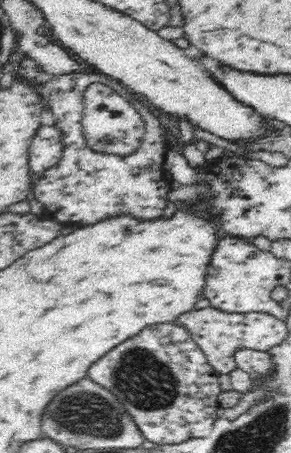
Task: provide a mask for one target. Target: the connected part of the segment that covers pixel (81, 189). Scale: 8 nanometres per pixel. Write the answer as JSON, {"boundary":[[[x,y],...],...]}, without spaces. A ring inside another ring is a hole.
{"boundary":[[[72,71],[53,75],[45,83],[37,85],[43,103],[56,117],[56,125],[63,134],[63,154],[56,165],[52,165],[42,171],[44,177],[34,179],[34,195],[36,199],[48,207],[46,211],[58,221],[58,223],[82,223],[92,225],[100,219],[130,213],[134,217],[144,219],[158,219],[164,215],[166,197],[168,197],[168,183],[164,179],[162,167],[165,155],[170,149],[168,132],[162,129],[158,117],[150,113],[150,109],[138,101],[126,87],[122,87],[118,81],[108,79],[108,75],[97,72]],[[91,83],[103,83],[110,85],[114,91],[124,93],[138,111],[145,123],[145,138],[140,147],[129,156],[103,154],[88,148],[82,134],[83,99],[86,88]]]}

